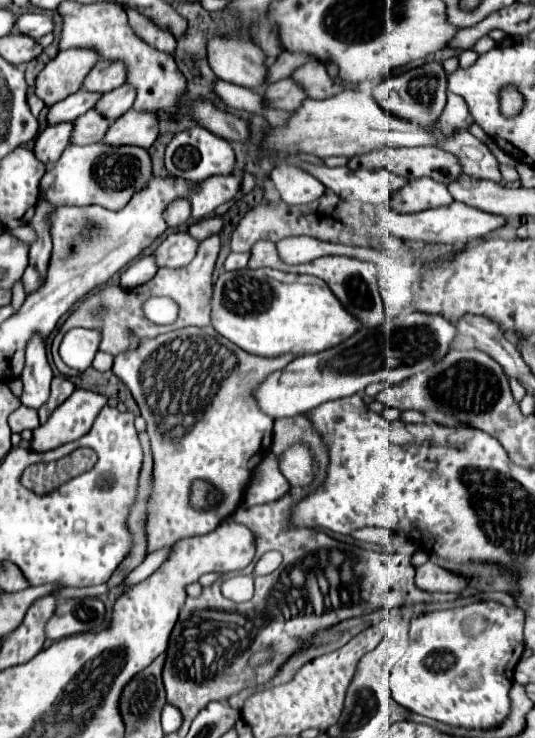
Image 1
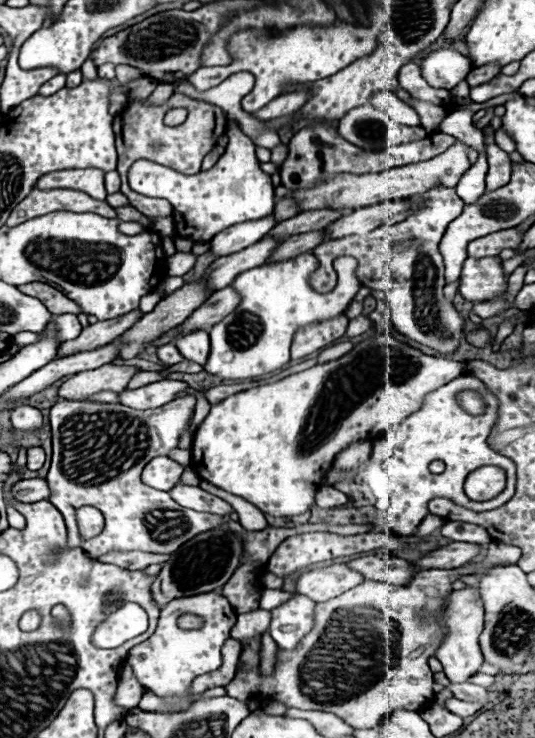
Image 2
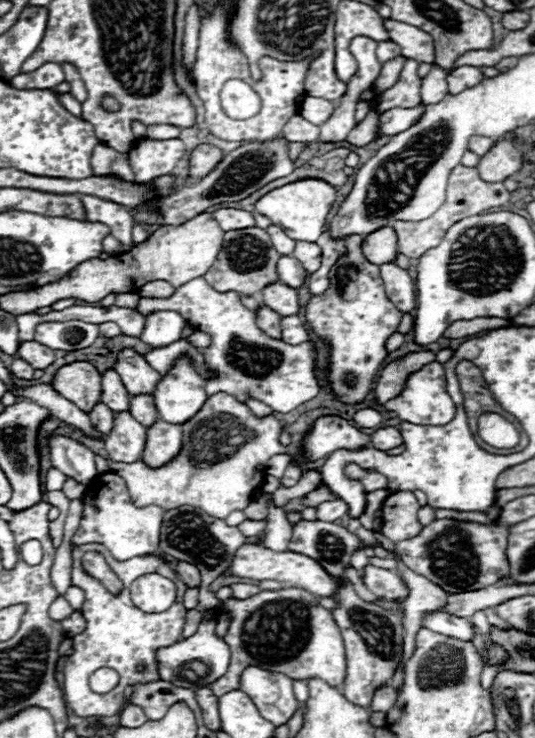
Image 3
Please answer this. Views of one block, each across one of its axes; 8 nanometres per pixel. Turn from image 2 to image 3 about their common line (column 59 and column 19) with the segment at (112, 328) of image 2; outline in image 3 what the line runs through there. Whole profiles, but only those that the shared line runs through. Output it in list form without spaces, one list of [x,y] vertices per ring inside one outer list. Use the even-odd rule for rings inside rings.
[[[32,340],[30,344],[20,344],[18,358],[26,360],[34,370],[46,370],[56,360],[54,350],[38,344],[36,340]]]

